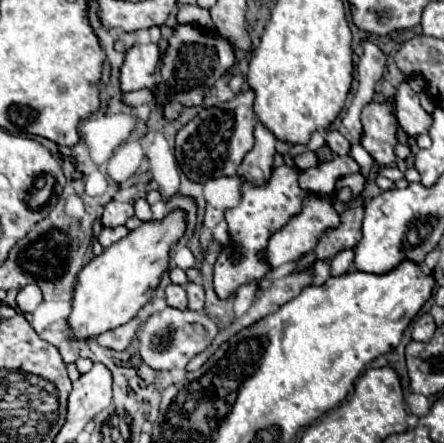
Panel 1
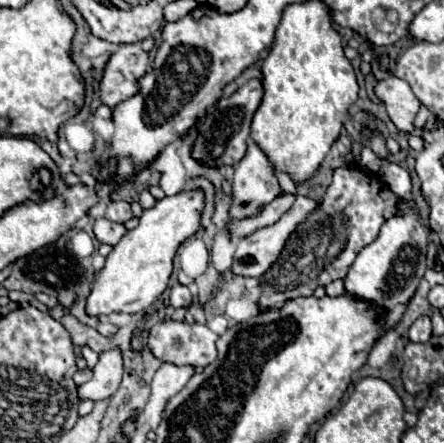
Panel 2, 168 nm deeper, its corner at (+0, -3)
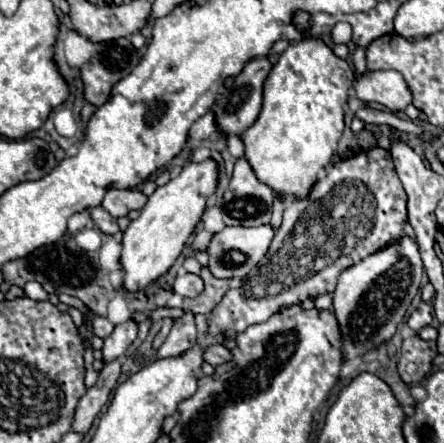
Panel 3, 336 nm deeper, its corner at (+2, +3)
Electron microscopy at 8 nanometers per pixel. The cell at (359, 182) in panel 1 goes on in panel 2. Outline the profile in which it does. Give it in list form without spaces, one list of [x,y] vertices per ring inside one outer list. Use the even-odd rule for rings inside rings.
[[[298,195],[296,201],[294,201],[294,205],[280,217],[280,221],[276,221],[274,225],[256,229],[254,233],[242,237],[242,239],[238,241],[236,251],[234,251],[232,273],[234,273],[234,275],[242,275],[242,277],[260,277],[260,275],[264,275],[264,273],[272,267],[272,263],[278,259],[278,255],[280,255],[280,251],[284,249],[284,245],[286,245],[290,233],[296,229],[296,225],[300,225],[300,223],[306,219],[306,215],[308,215],[310,211],[316,209],[316,205],[318,205],[318,203],[312,201],[310,197]]]

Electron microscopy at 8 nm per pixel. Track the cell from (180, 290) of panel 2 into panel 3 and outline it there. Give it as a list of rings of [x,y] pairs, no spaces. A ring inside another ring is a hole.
[[[180,271],[176,281],[174,281],[174,293],[182,295],[182,297],[196,297],[198,293],[202,293],[204,289],[204,283],[198,275],[192,275],[192,273],[184,273]]]

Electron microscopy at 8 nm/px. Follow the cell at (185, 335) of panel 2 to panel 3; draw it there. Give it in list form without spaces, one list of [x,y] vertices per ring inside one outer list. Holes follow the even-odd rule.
[[[206,345],[202,357],[210,365],[220,365],[220,361],[228,361],[228,349],[224,345]]]

